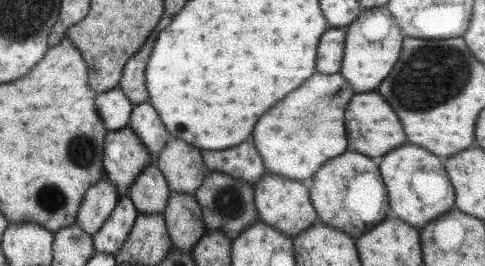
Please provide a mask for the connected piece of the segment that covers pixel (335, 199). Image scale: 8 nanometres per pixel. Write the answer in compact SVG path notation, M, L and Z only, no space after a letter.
M347 150L326 160L307 183L317 221L357 239L389 217L387 191L377 168L367 156Z

